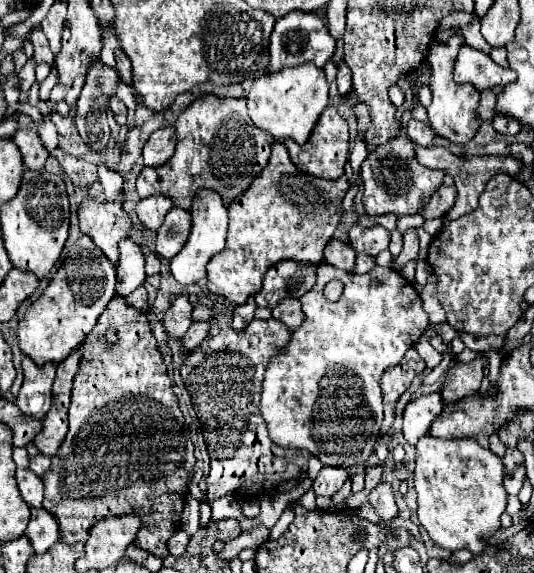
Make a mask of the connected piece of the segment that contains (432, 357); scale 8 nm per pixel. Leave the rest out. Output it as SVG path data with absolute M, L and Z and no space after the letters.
M422 336L422 338L414 344L414 348L418 350L418 354L422 356L422 360L426 362L428 368L436 368L436 366L442 362L442 354L436 352L436 350L430 346L430 342L428 342L426 336Z

